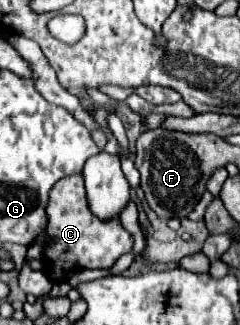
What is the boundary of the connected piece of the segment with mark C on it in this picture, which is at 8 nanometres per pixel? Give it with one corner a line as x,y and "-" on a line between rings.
67,176
55,184
51,190
51,204
47,206
47,256
45,256
45,272
53,280
65,280
71,268
109,268
115,260
127,254
133,246
131,234
121,226
119,220
111,220
111,224
103,224
91,216
85,200
85,184
81,176

